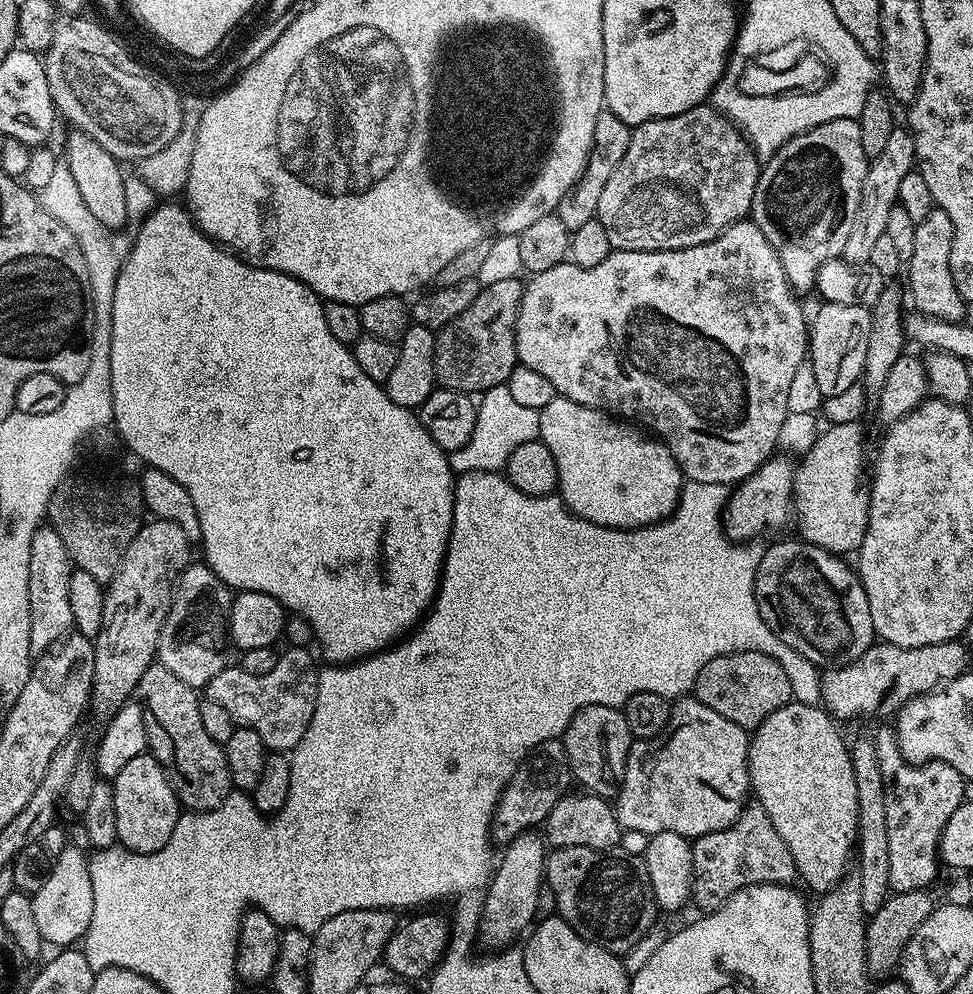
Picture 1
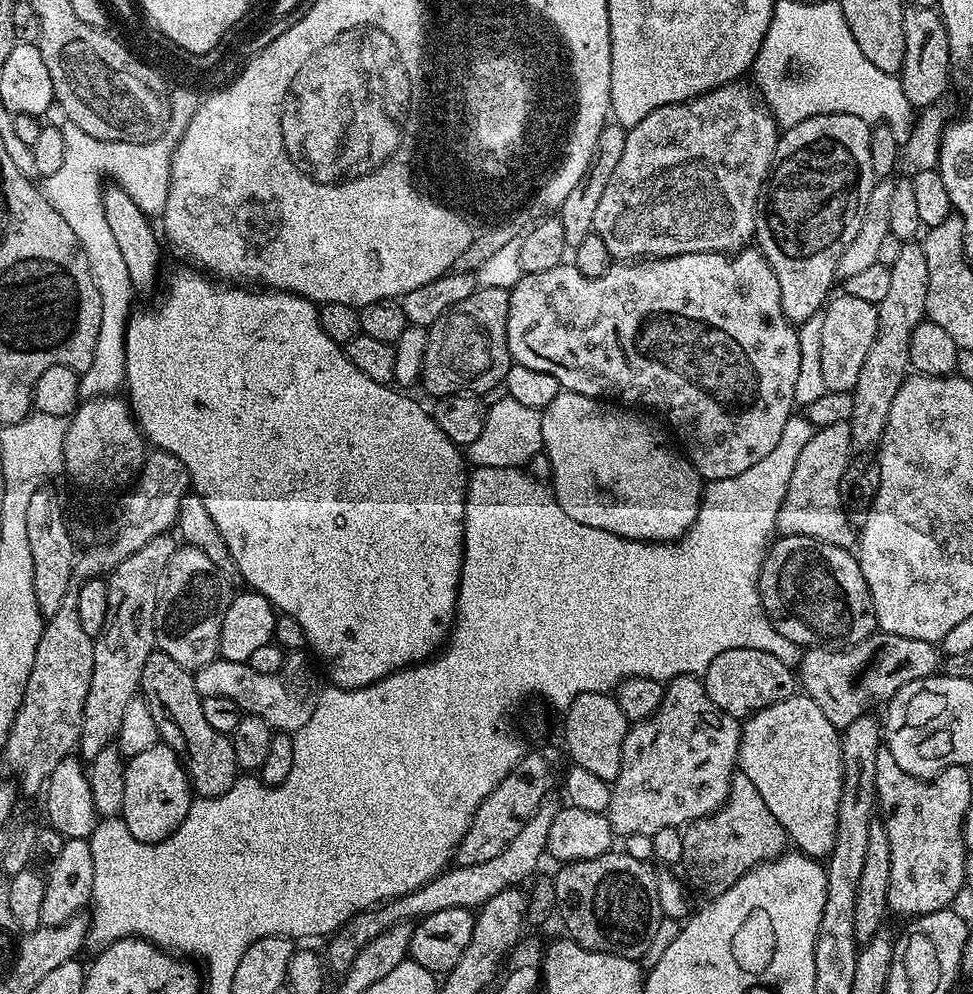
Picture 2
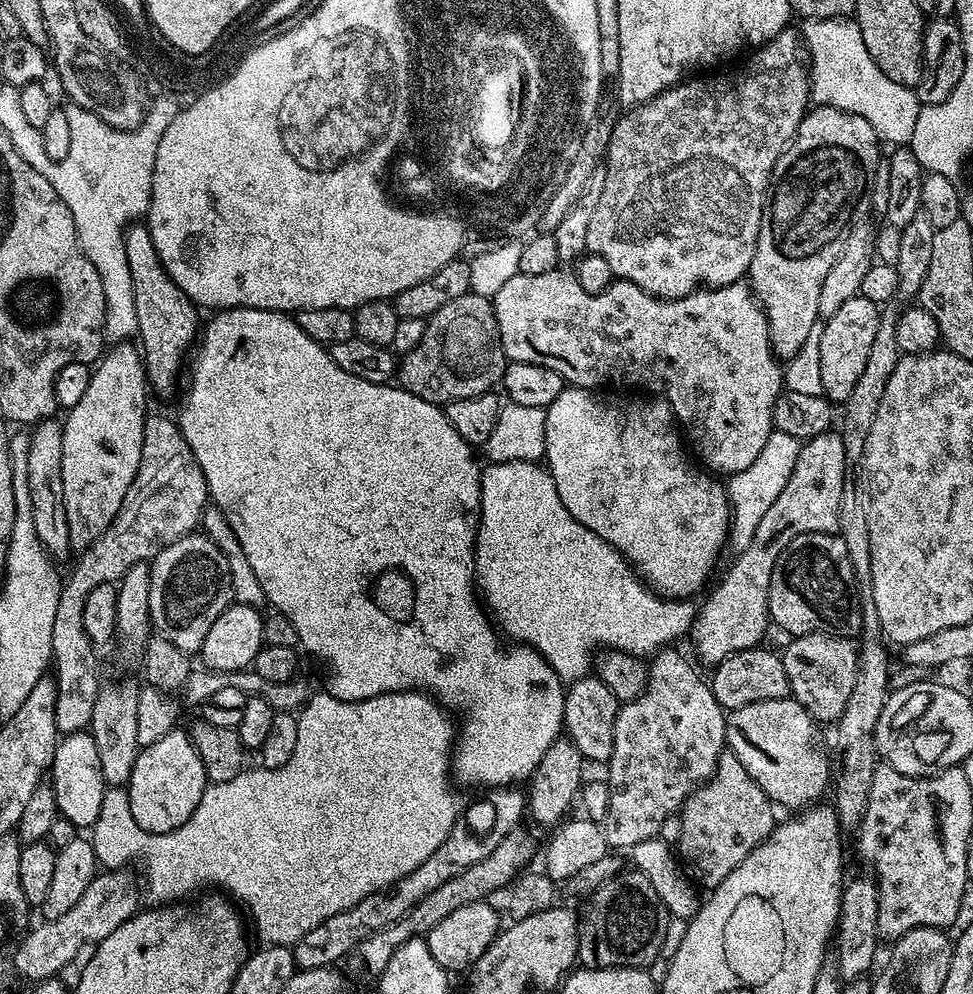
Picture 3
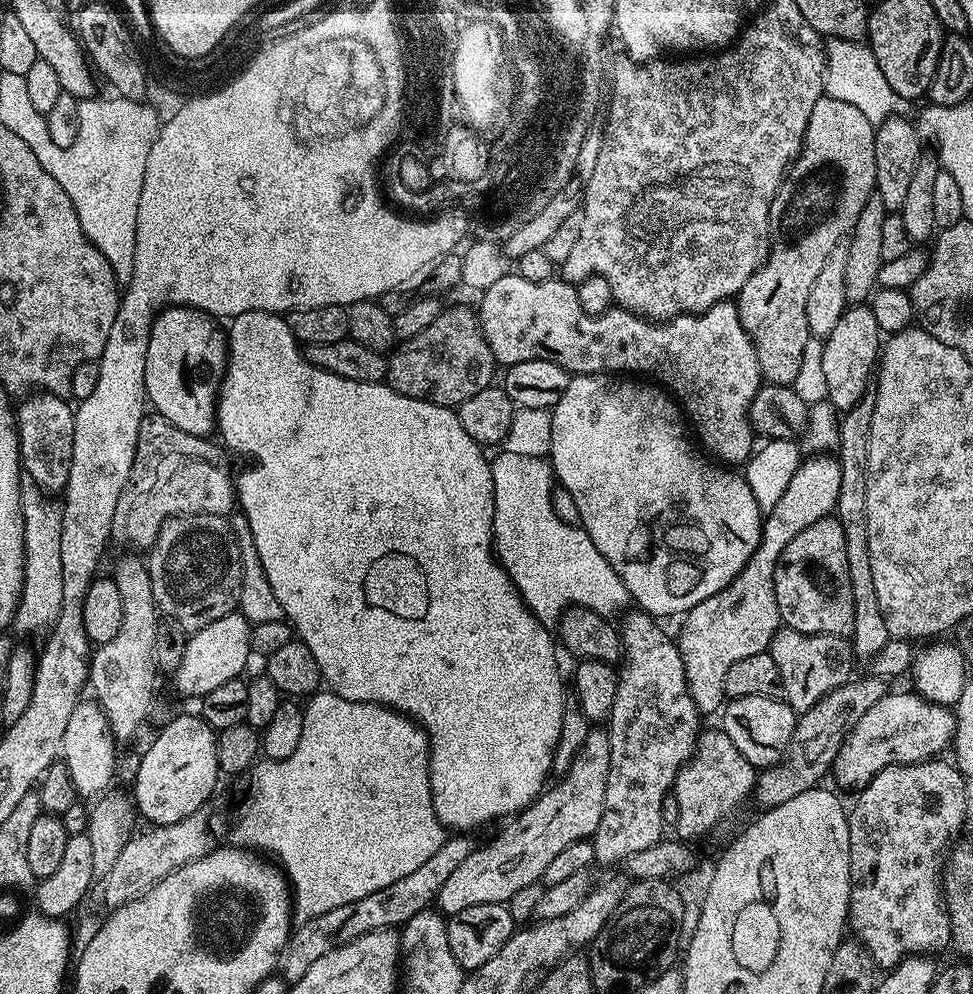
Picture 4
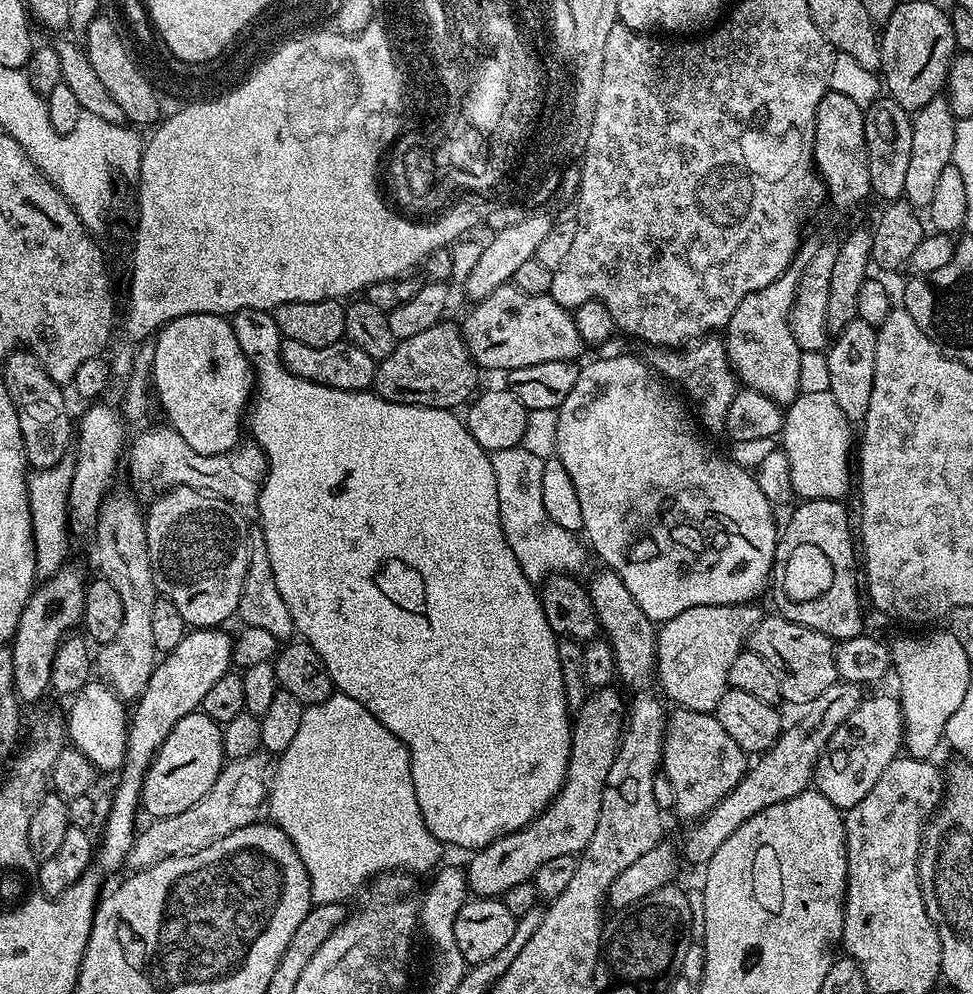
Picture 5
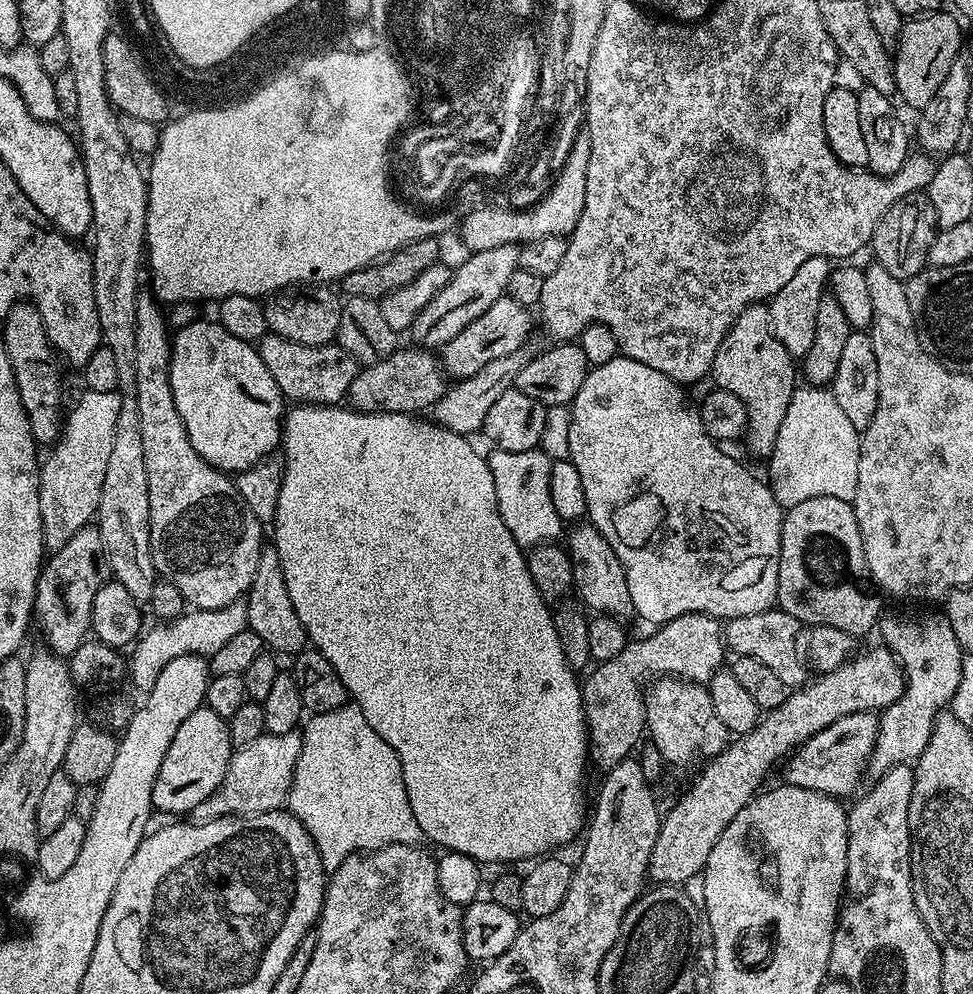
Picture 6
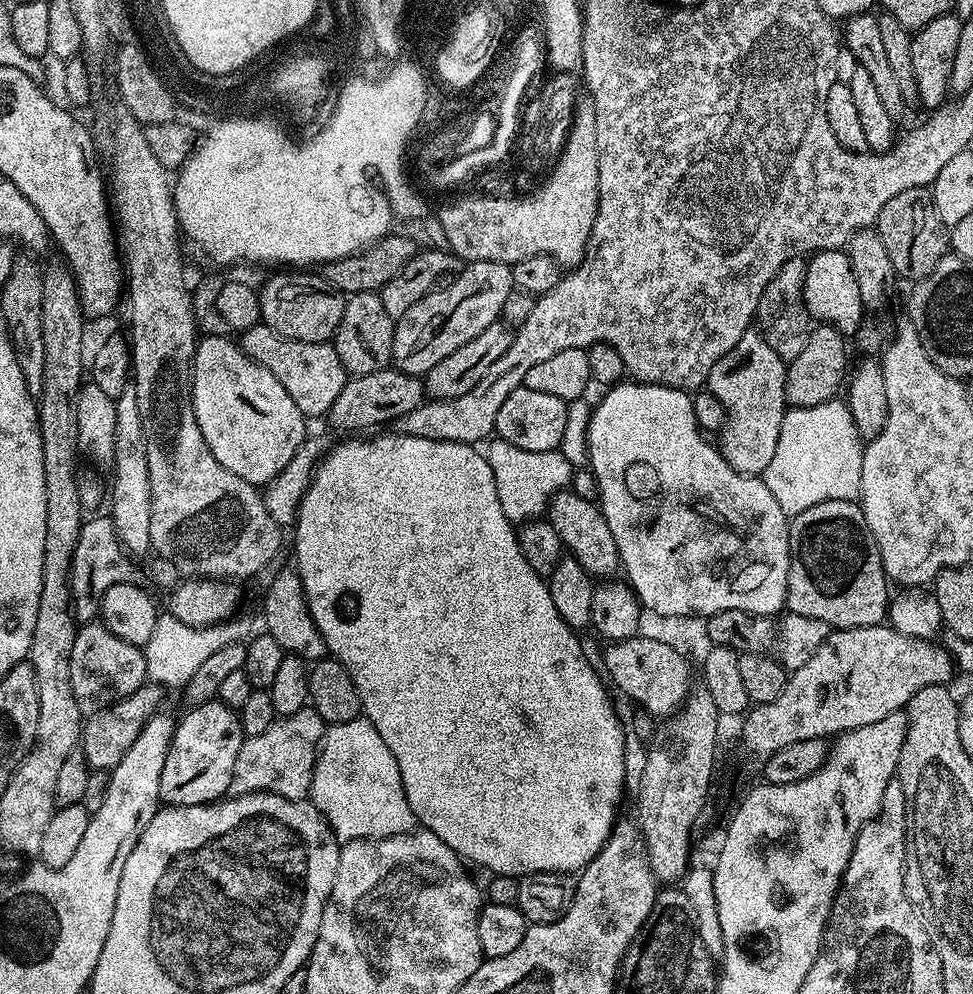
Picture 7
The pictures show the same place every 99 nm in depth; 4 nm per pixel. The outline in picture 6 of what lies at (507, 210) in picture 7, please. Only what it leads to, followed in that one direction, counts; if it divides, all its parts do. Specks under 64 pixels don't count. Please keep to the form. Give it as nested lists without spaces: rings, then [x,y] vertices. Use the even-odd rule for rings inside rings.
[[[581,130],[573,142],[569,156],[551,181],[551,187],[528,213],[476,212],[472,220],[463,218],[459,221],[460,237],[472,252],[494,250],[494,246],[503,244],[523,246],[530,240],[547,236],[567,237],[574,230],[586,202],[586,162],[590,162],[590,138],[587,131]]]

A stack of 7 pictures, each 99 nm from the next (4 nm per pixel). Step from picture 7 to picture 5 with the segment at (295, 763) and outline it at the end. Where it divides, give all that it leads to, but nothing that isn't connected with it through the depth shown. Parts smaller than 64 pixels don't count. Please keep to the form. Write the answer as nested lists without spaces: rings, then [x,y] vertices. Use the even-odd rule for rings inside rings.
[[[257,754],[241,760],[227,761],[221,768],[214,786],[210,786],[210,790],[206,790],[206,794],[202,794],[202,798],[198,802],[194,802],[194,806],[190,806],[190,810],[182,810],[182,814],[153,819],[152,825],[145,832],[143,829],[132,841],[126,861],[127,867],[132,867],[129,868],[132,870],[149,868],[159,860],[165,860],[171,856],[185,856],[187,852],[197,852],[210,846],[210,842],[218,842],[218,838],[226,838],[226,834],[234,834],[234,830],[238,830],[242,826],[257,823],[259,816],[256,815],[265,807],[270,787],[269,777],[267,775],[264,777],[263,758],[265,759],[263,755]]]

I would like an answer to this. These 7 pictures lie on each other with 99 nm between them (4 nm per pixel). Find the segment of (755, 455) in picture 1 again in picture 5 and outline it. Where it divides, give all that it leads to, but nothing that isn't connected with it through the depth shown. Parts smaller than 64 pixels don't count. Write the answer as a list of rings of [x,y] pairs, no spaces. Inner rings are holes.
[[[509,282],[486,299],[475,301],[471,307],[462,323],[462,331],[472,359],[481,369],[511,370],[551,360],[575,361],[576,355],[586,348],[575,315],[563,308],[551,294],[526,294]],[[709,334],[679,350],[656,350],[651,354],[651,367],[665,381],[677,380],[684,387],[683,395],[696,403],[699,423],[705,429],[723,429],[726,410],[730,410],[730,402],[734,402],[734,394],[738,391],[736,373],[732,371],[732,363],[728,361],[728,351],[724,349],[723,339]]]

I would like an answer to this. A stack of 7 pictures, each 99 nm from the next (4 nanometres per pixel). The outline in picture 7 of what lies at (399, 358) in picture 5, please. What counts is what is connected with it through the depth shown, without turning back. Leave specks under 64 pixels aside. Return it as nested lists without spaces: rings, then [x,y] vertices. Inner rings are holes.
[[[396,366],[382,370],[374,370],[374,374],[362,374],[348,379],[342,386],[342,394],[334,398],[334,406],[330,406],[326,417],[336,428],[341,428],[344,434],[360,434],[363,428],[376,430],[379,424],[395,422],[400,417],[410,414],[418,405],[424,403],[426,393],[423,379],[419,375],[411,376],[408,372],[399,372]]]

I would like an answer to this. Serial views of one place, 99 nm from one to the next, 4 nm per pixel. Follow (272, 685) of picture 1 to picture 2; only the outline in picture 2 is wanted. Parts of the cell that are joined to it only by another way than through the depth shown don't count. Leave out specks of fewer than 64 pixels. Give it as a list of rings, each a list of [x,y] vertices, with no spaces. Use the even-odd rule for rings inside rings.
[[[302,650],[289,653],[285,657],[283,667],[274,675],[258,673],[247,664],[247,661],[230,662],[220,656],[193,673],[195,689],[198,690],[201,699],[232,698],[241,711],[247,715],[262,717],[273,731],[294,734],[303,731],[320,693],[316,674],[310,667],[305,654],[307,653]]]

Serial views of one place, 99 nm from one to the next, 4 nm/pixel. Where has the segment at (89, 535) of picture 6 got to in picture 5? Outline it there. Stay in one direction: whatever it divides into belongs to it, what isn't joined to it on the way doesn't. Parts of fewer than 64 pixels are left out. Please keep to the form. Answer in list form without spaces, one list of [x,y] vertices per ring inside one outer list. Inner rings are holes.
[[[67,562],[49,576],[52,577],[44,585],[41,583],[26,602],[10,641],[16,695],[25,705],[42,699],[44,691],[47,693],[51,689],[54,654],[58,654],[60,643],[75,629],[72,627],[75,624],[77,627],[84,618],[86,579],[83,570],[73,562]]]

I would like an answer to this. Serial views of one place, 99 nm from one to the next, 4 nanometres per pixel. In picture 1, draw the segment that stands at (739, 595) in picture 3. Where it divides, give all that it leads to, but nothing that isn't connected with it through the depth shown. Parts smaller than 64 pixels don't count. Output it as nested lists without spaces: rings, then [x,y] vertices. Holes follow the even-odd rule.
[[[861,421],[834,424],[825,427],[814,446],[809,452],[803,453],[804,460],[794,472],[794,504],[798,509],[798,520],[808,538],[820,538],[816,536],[828,536],[826,547],[833,554],[845,554],[844,552],[857,553],[864,544],[865,532],[868,529],[867,509],[856,510],[856,478],[860,470],[858,458],[864,448],[864,428]]]

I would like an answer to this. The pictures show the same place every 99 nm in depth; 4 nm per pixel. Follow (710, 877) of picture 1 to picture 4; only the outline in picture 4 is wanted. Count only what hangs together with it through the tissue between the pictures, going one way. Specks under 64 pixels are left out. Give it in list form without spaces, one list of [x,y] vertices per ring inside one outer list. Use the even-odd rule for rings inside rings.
[[[719,727],[701,731],[696,739],[696,750],[687,764],[680,767],[671,795],[678,802],[678,822],[674,832],[681,841],[695,842],[699,836],[708,836],[723,820],[728,820],[744,803],[753,799],[757,785],[757,769],[753,768],[738,746]]]

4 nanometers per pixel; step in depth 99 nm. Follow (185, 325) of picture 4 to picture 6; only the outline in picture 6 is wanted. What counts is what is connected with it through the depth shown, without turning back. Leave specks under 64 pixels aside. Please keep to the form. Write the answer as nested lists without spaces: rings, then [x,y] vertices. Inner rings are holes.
[[[215,319],[212,320],[196,320],[193,324],[188,324],[180,333],[172,336],[172,361],[170,362],[170,390],[174,394],[174,406],[178,406],[178,414],[182,418],[182,422],[186,426],[186,434],[190,438],[190,446],[194,446],[194,450],[198,450],[198,454],[207,464],[211,464],[213,468],[219,468],[225,474],[239,474],[248,468],[253,468],[255,464],[260,463],[269,454],[281,447],[282,429],[284,426],[284,417],[286,415],[286,401],[283,394],[280,393],[278,382],[274,382],[274,378],[270,378],[270,370],[266,370],[266,362],[262,362],[260,353],[255,343],[238,338],[234,334],[230,334],[230,330],[226,330]]]

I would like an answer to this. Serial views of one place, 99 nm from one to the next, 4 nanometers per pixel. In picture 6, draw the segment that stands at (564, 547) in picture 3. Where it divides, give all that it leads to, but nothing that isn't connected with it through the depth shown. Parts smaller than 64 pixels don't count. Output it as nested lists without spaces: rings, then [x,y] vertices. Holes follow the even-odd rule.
[[[551,405],[546,416],[546,426],[542,430],[539,450],[513,453],[497,451],[496,456],[487,457],[490,474],[494,474],[498,510],[506,522],[506,530],[514,534],[521,549],[531,550],[538,544],[555,541],[560,532],[560,512],[548,501],[552,496],[552,460],[548,456],[562,462],[568,460],[571,417],[569,405]],[[524,460],[528,460],[528,468],[524,468]]]

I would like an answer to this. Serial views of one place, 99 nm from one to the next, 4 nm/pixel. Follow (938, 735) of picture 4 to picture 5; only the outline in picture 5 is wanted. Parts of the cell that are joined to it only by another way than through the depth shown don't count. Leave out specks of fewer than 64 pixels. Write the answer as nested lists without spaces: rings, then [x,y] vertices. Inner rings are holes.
[[[872,696],[864,698],[856,710],[836,728],[814,769],[813,785],[815,791],[824,796],[842,812],[847,812],[866,794],[870,786],[878,782],[882,770],[901,755],[904,744],[904,715],[899,699],[892,696]]]

